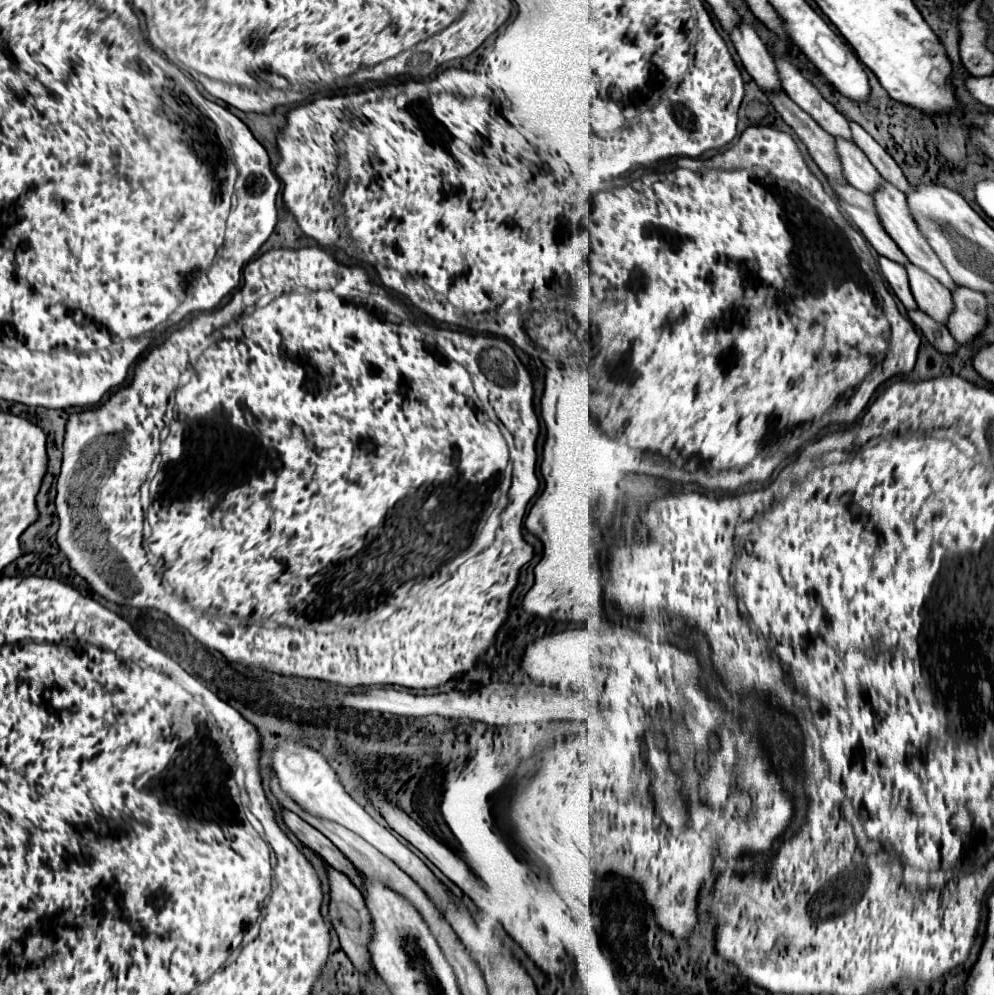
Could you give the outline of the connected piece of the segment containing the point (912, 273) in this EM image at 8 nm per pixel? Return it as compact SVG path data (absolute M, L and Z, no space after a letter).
M907 264L907 274L911 282L911 292L919 304L919 308L931 316L939 324L947 324L951 312L953 312L953 300L951 292L943 288L933 276L927 276L927 272L915 268L913 264Z

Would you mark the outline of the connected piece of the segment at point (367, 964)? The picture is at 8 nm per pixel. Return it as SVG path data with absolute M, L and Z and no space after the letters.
M329 868L329 882L331 882L331 904L329 904L329 916L333 922L333 928L339 934L341 940L341 948L345 950L345 954L349 956L349 960L353 962L353 966L367 976L367 972L373 968L371 964L371 954L367 950L367 944L371 942L373 936L373 926L371 926L371 916L369 910L365 906L365 900L361 896L361 892L347 880L347 876L343 876L341 872L337 872L335 868Z

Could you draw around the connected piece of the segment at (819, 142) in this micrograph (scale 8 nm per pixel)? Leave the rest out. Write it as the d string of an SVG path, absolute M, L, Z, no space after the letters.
M781 92L769 98L779 116L797 132L801 142L807 146L807 152L813 156L817 166L827 176L831 176L833 182L847 184L847 178L841 170L841 162L835 150L835 138L827 134L823 128L819 128L819 124L815 124L815 120L807 116L807 112L803 112L791 98L787 98L787 94Z

